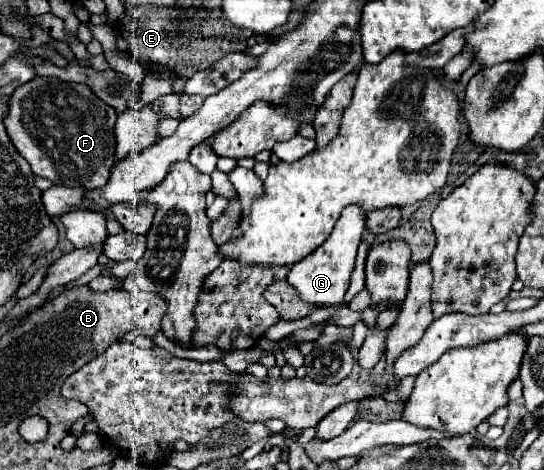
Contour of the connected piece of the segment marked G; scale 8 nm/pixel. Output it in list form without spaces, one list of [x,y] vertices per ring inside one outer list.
[[[349,205],[347,209],[343,209],[329,239],[311,255],[307,255],[305,259],[301,259],[291,267],[287,281],[293,285],[293,289],[303,301],[315,307],[335,307],[343,303],[343,295],[349,287],[349,277],[353,271],[353,263],[363,231],[365,231],[365,215],[357,205]]]

